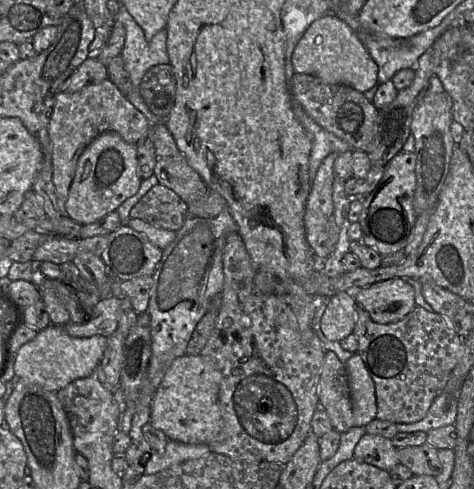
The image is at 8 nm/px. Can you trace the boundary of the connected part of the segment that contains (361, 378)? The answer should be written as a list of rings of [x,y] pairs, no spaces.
[[[357,352],[345,364],[351,392],[354,427],[366,426],[376,418],[377,414],[374,382]]]

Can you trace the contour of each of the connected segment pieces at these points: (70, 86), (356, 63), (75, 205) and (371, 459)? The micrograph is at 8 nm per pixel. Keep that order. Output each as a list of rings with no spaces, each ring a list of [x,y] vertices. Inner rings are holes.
[[[92,54],[73,71],[59,91],[78,92],[87,86],[99,84],[106,78],[108,78],[107,66]]]
[[[333,13],[325,14],[307,28],[292,53],[292,66],[295,73],[310,74],[328,84],[350,86],[363,94],[379,85],[378,66],[359,34]]]
[[[114,131],[104,132],[84,149],[78,159],[66,202],[67,216],[81,225],[94,223],[135,195],[141,180],[136,144],[127,143]]]
[[[366,433],[354,449],[354,458],[380,469],[390,471],[400,463],[392,439]]]

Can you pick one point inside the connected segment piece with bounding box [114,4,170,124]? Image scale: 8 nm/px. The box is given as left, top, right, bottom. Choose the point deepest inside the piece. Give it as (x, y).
(140, 53)

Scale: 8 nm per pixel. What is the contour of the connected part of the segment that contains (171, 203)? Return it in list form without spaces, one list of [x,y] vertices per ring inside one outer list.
[[[157,183],[133,206],[129,215],[176,232],[184,223],[187,206],[174,191]]]

